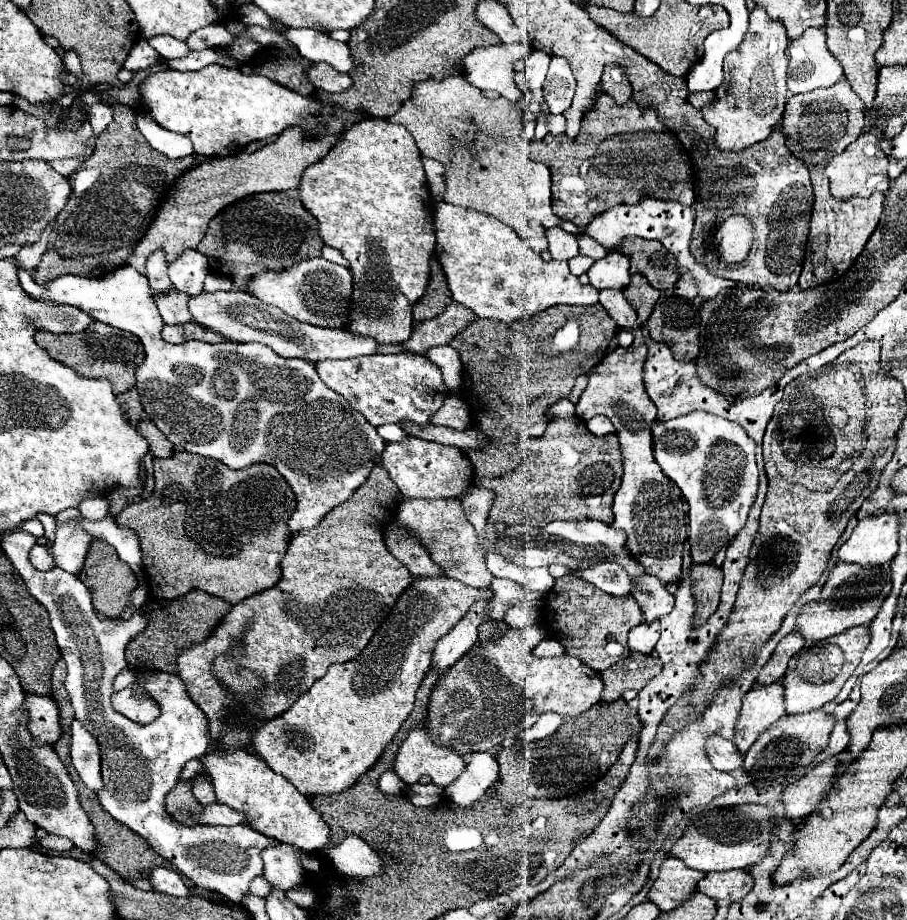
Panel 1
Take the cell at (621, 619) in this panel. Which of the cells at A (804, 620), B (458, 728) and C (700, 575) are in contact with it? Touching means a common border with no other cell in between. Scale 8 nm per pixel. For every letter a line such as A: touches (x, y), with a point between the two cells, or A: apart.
A: apart
B: touches (583, 661)
C: apart

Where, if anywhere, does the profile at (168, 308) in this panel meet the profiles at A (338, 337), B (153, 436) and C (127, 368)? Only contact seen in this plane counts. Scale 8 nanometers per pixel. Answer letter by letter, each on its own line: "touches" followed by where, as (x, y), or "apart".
A: touches (189, 309)
B: apart
C: apart

